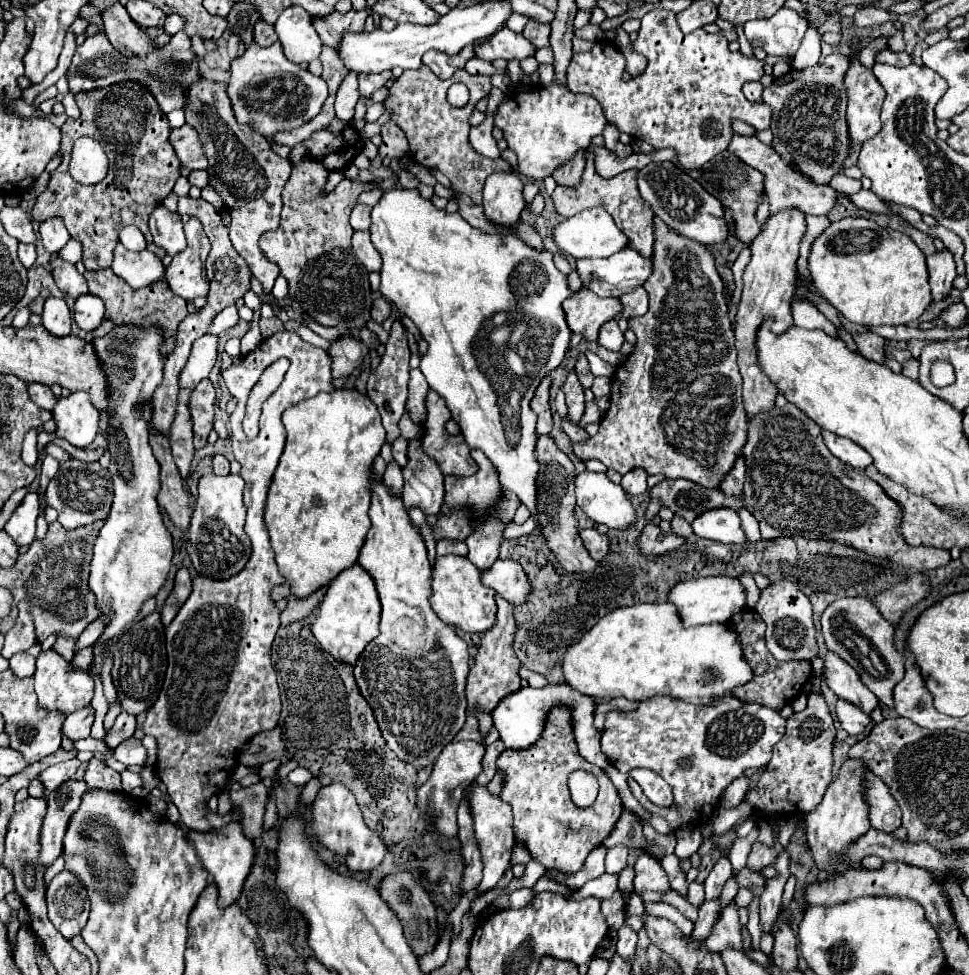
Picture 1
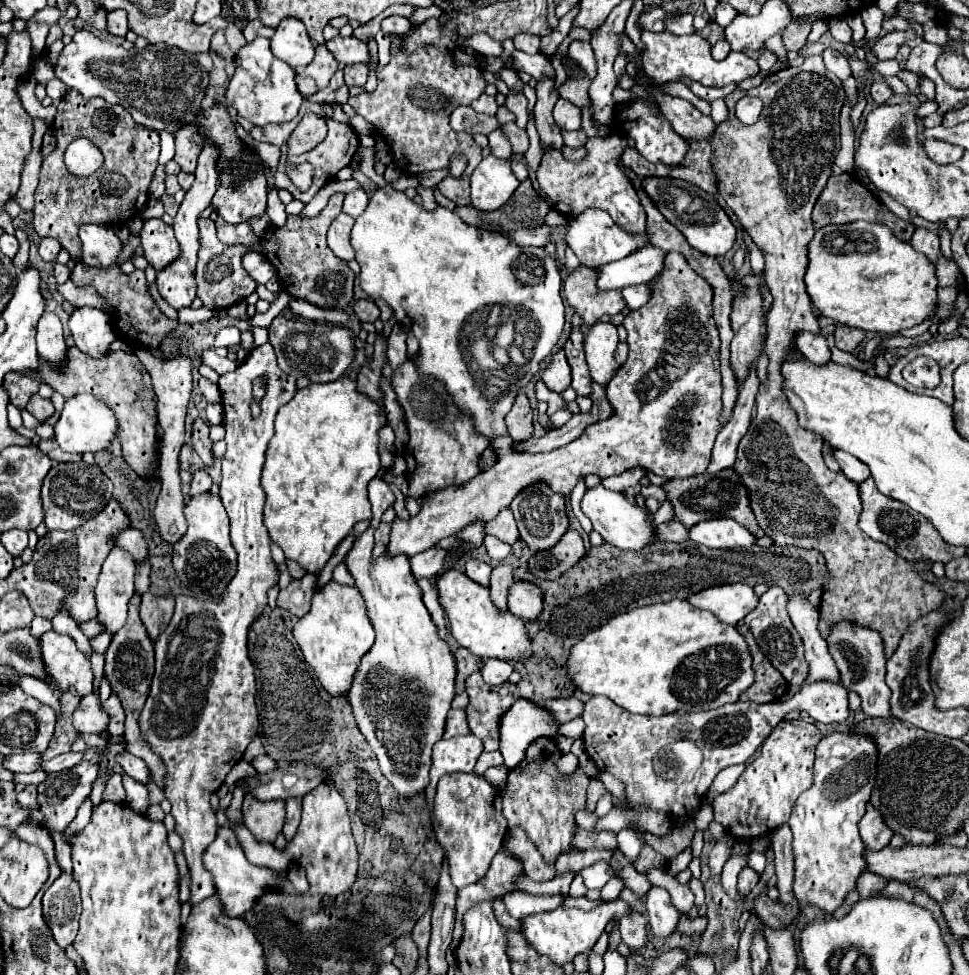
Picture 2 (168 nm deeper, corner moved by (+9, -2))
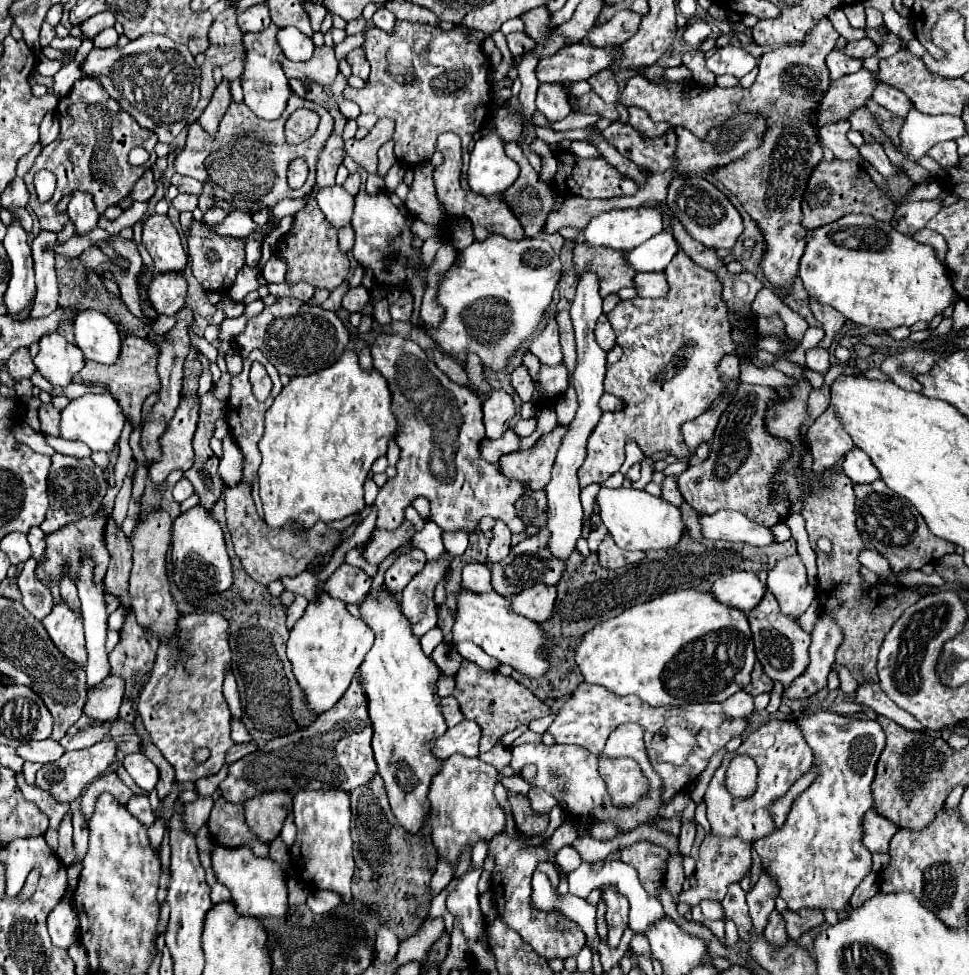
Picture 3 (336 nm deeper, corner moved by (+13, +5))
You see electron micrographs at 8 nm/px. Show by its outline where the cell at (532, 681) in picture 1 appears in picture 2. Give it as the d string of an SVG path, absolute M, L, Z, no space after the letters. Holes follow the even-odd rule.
M483 660L481 662L481 676L489 684L505 682L513 672L513 666L505 660Z

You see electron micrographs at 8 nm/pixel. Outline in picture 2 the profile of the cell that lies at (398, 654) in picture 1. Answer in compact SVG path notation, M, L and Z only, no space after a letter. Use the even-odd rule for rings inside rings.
M367 528L355 538L345 558L377 632L375 644L353 674L347 700L361 734L379 760L383 776L399 794L411 796L429 784L431 748L443 738L445 718L455 696L457 662L421 600L409 556L391 556L385 550L379 558L373 558L373 542L375 528Z

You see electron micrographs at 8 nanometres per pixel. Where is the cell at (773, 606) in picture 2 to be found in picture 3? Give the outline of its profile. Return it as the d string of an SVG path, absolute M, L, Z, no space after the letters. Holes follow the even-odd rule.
M767 591L763 601L753 611L749 611L747 619L749 619L751 631L753 631L755 653L757 653L759 663L763 665L765 675L771 677L773 681L779 681L783 685L783 689L789 689L789 685L799 675L803 675L803 671L809 665L809 645L811 645L809 633L799 627L797 619L779 611L779 603L771 591Z

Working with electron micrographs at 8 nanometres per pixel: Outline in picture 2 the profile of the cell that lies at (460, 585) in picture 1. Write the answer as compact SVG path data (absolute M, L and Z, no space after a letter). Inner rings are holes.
M457 568L435 576L435 586L439 592L439 604L443 606L453 638L481 658L501 658L501 660L521 660L531 654L529 638L523 630L523 620L513 614L497 614L493 602L489 602L489 590Z

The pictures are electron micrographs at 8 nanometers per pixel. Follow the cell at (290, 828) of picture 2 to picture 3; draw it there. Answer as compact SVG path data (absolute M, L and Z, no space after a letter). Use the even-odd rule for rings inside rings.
M291 813L291 815L285 819L285 823L283 823L281 839L285 841L285 845L287 845L287 847L291 847L291 845L293 845L293 841L295 841L295 823L293 823L293 813Z

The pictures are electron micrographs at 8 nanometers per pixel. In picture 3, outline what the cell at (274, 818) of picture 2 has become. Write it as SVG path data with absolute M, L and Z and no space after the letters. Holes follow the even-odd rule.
M269 791L245 801L245 819L251 831L263 843L271 843L279 837L285 817L293 809L293 793Z

